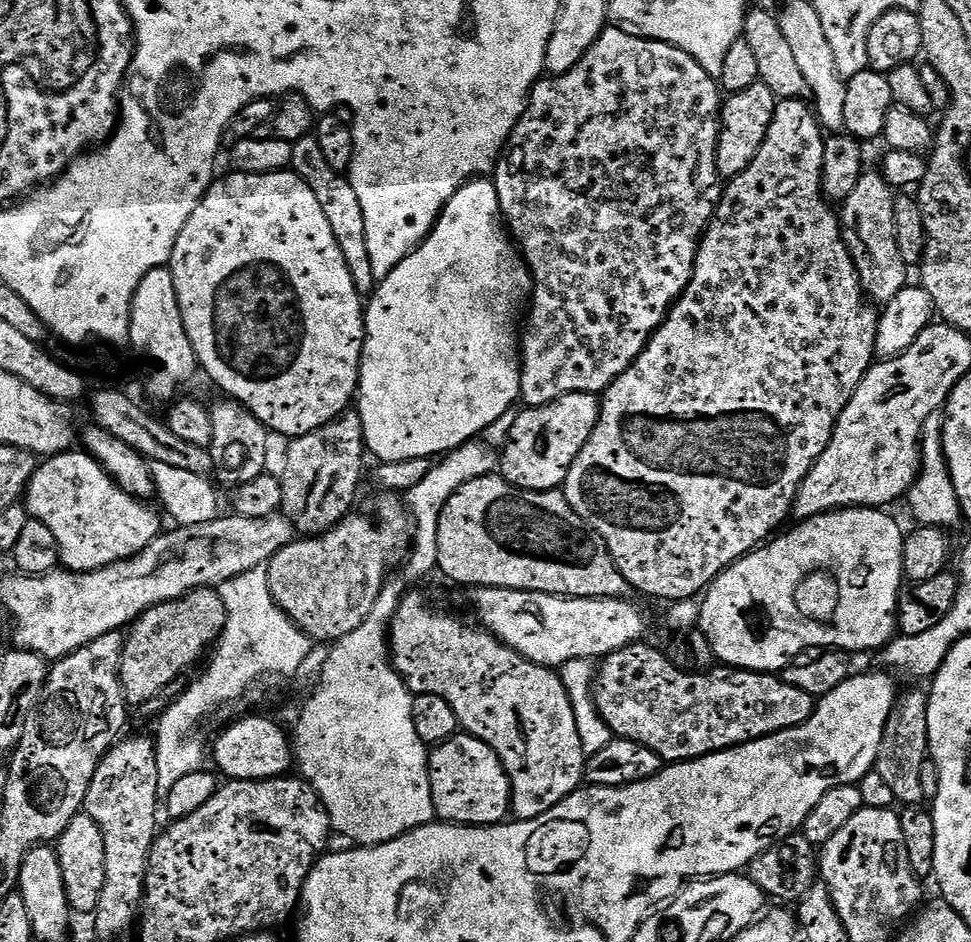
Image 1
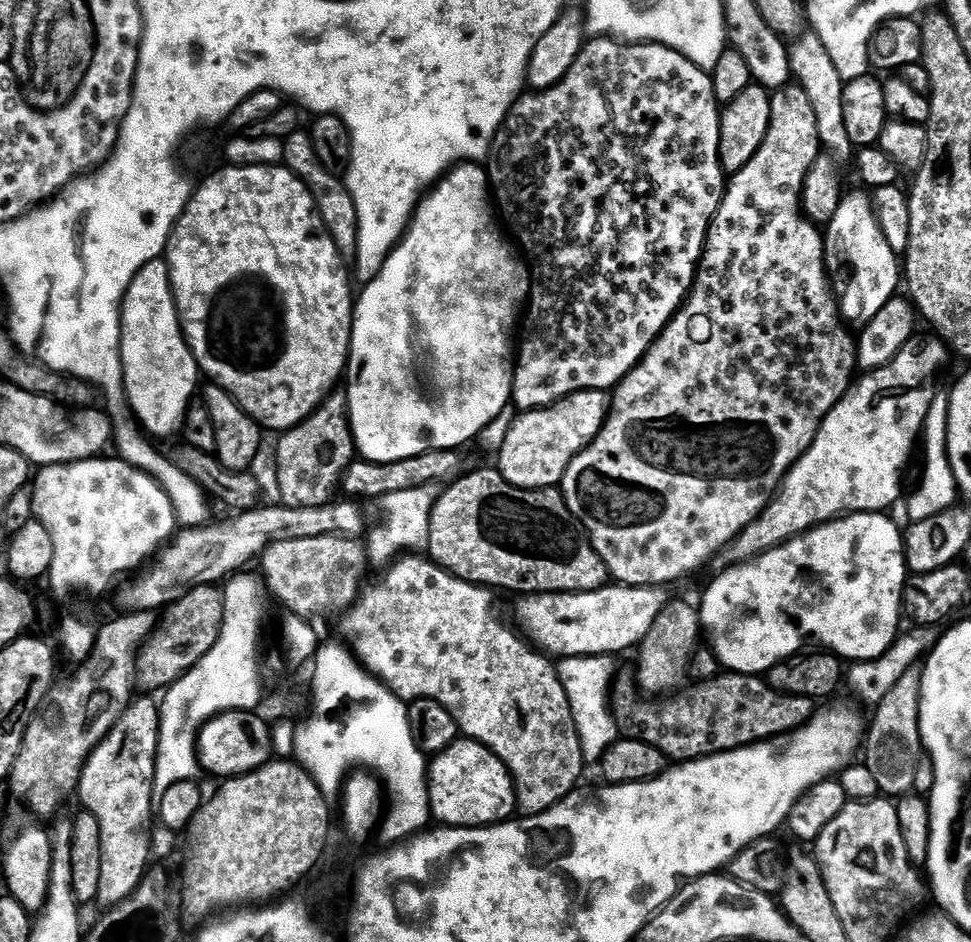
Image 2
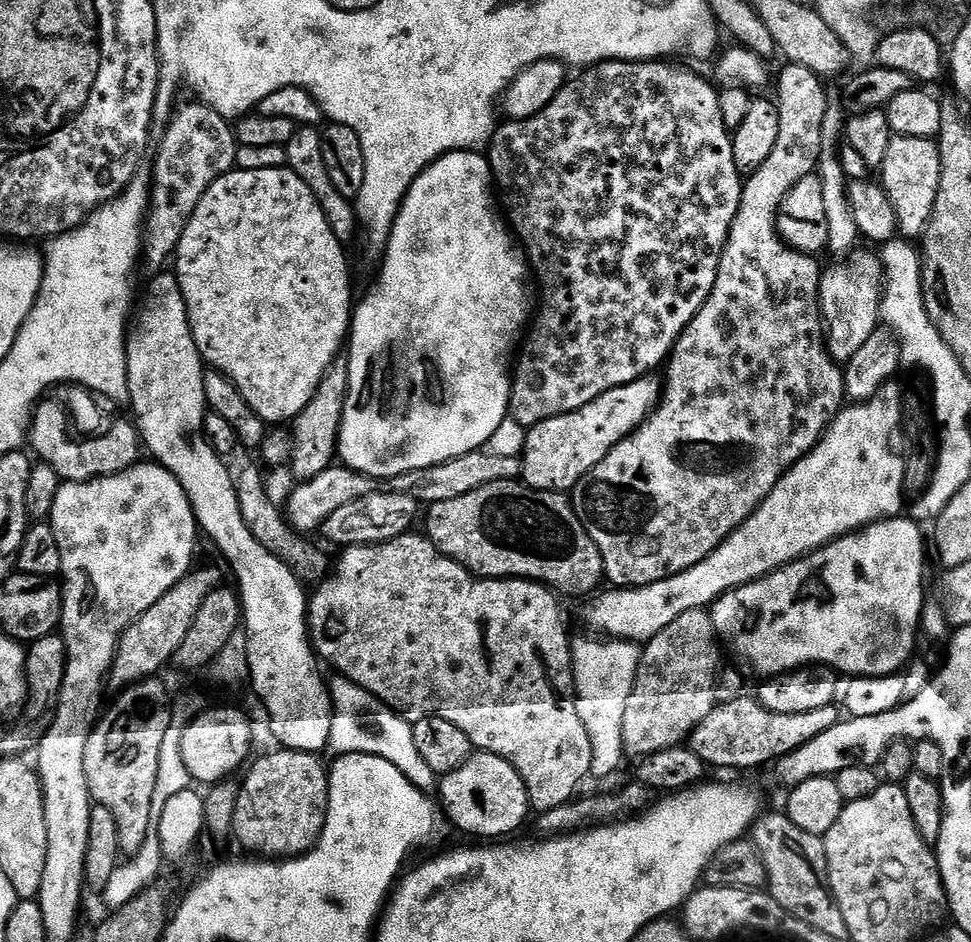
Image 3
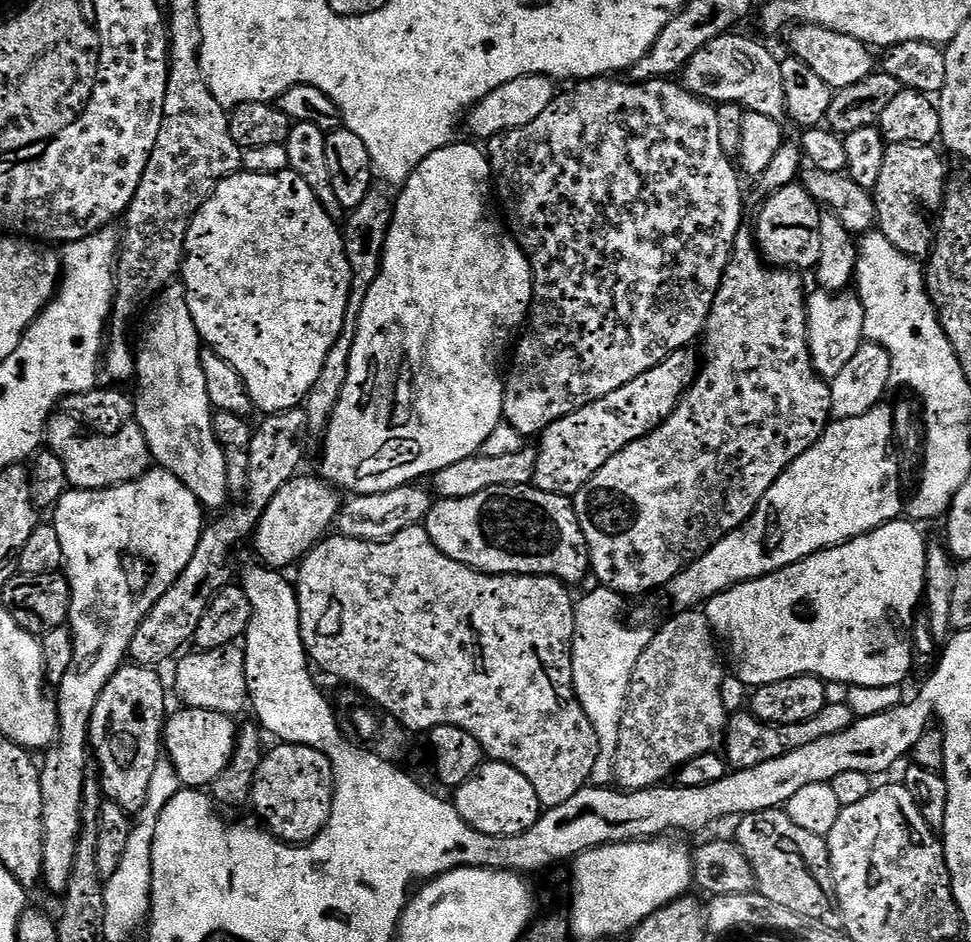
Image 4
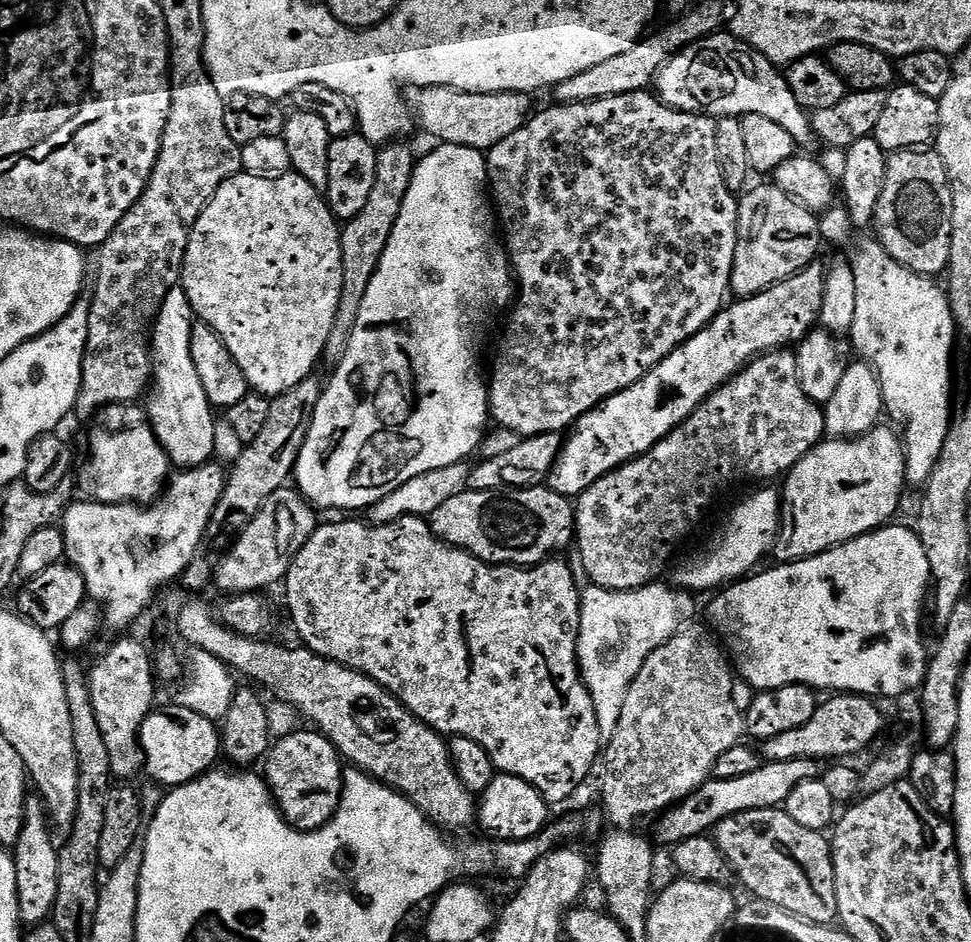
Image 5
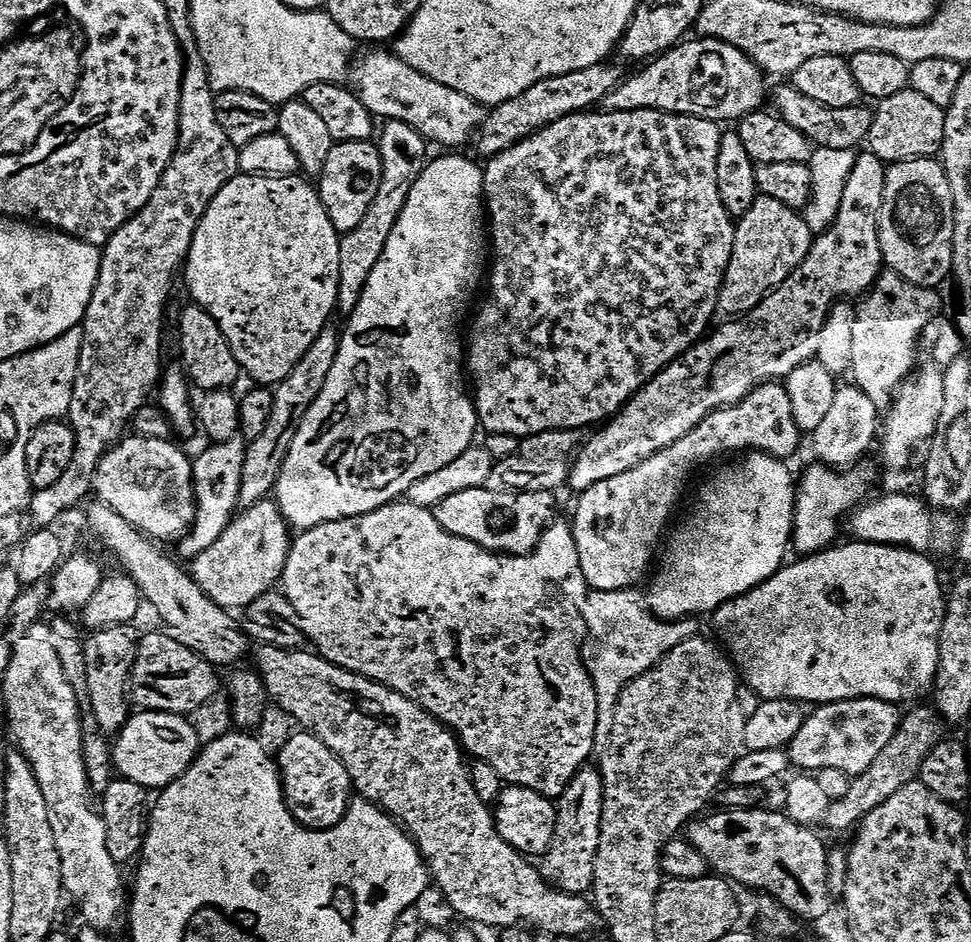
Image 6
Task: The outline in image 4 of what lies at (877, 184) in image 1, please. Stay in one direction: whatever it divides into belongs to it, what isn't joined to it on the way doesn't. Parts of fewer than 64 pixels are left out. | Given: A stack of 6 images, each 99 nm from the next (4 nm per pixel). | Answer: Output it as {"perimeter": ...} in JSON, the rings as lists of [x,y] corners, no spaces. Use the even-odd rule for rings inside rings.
{"perimeter":[[[816,290],[816,293],[807,297],[808,305],[808,345],[810,358],[814,370],[831,381],[844,369],[846,362],[858,354],[864,339],[864,311],[859,295],[855,291],[825,292]]]}

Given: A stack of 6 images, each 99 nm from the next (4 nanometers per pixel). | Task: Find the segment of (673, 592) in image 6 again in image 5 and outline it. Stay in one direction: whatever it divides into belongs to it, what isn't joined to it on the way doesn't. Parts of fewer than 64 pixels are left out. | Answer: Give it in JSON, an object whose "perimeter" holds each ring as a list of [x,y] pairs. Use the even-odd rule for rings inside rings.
{"perimeter":[[[764,486],[761,492],[748,496],[732,512],[728,520],[728,529],[724,537],[713,546],[709,552],[688,560],[676,572],[675,587],[687,590],[693,594],[699,592],[711,593],[713,590],[723,589],[725,586],[747,577],[757,567],[756,563],[764,555],[773,551],[776,543],[776,533],[780,531],[780,517],[782,515],[782,496],[772,486]]]}

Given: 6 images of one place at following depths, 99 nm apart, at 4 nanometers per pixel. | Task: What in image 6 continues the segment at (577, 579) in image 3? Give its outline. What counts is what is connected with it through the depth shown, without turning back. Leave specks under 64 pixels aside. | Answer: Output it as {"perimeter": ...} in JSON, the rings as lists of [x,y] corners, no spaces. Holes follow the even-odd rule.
{"perimeter":[[[485,487],[471,488],[450,494],[450,498],[436,504],[434,511],[442,530],[458,538],[466,538],[493,554],[525,556],[536,549],[542,534],[553,523],[554,497],[552,492],[495,493]]]}

